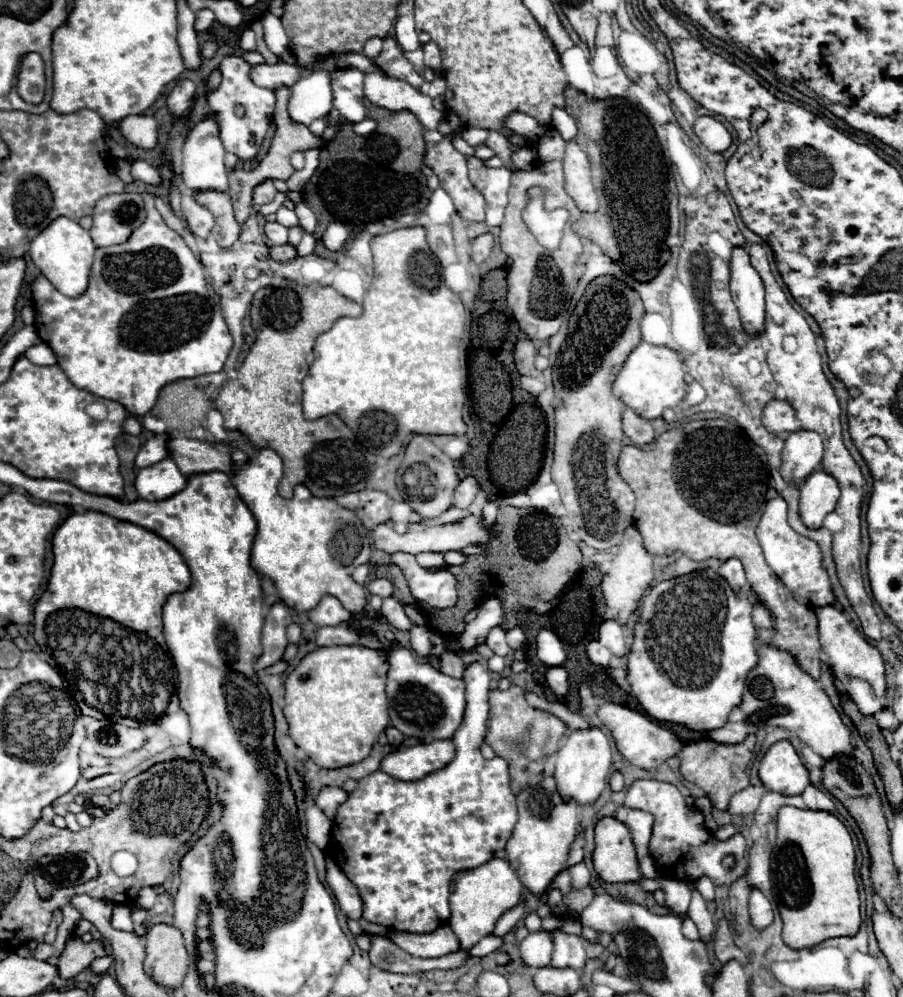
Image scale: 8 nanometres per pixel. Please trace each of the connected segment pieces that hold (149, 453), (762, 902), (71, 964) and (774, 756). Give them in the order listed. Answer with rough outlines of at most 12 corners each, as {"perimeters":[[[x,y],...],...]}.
{"perimeters":[[[168,436],[150,438],[136,454],[134,468],[166,458]],[[750,886],[748,910],[754,928],[772,924],[768,898]],[[66,942],[58,960],[62,978],[72,978],[104,956],[104,942]],[[788,740],[770,746],[758,776],[768,790],[802,794],[808,770]]]}

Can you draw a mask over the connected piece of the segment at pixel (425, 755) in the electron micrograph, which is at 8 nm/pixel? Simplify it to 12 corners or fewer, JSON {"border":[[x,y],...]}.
{"border":[[452,740],[400,748],[380,762],[398,780],[420,780],[454,758]]}

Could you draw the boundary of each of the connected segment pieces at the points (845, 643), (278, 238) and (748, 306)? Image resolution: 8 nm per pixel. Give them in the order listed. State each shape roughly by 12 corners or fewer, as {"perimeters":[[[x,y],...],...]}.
{"perimeters":[[[834,606],[814,608],[820,660],[862,714],[886,706],[880,652]],[[268,222],[268,240],[272,244],[288,242],[288,228]],[[742,246],[732,250],[730,292],[746,332],[764,330],[764,284]]]}

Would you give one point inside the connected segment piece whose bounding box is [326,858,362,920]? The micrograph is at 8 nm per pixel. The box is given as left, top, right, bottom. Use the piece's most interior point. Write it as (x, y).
(347, 896)

